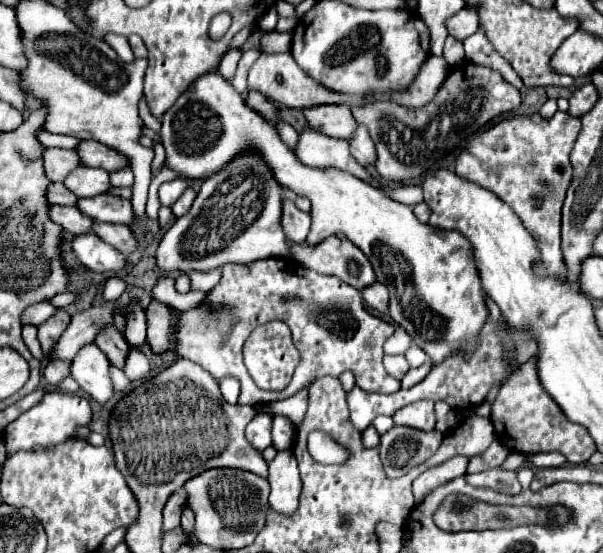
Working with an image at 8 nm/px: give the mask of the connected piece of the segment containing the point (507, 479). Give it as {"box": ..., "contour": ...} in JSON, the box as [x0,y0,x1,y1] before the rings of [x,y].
{"box":[467,467,521,495],"contour":[[[501,467],[483,471],[479,475],[467,475],[467,481],[475,487],[491,487],[495,491],[503,491],[509,495],[517,495],[521,491],[521,485],[517,481],[515,471],[505,471]]]}

